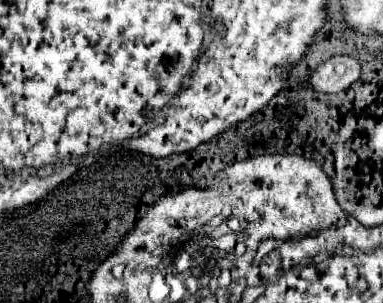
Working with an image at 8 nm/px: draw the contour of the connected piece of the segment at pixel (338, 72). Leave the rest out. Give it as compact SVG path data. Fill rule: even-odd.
M334 56L326 60L316 72L312 72L310 84L316 92L336 94L350 88L362 76L362 66L356 58Z

